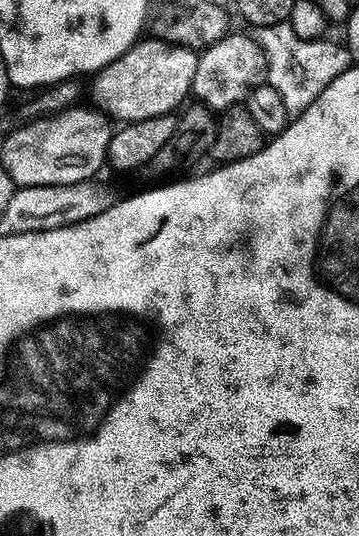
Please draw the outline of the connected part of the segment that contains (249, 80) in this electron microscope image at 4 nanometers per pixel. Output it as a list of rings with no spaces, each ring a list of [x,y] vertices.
[[[230,31],[214,45],[200,50],[191,93],[206,109],[224,111],[242,104],[252,89],[266,84],[266,81],[264,51],[255,37],[249,33]]]

